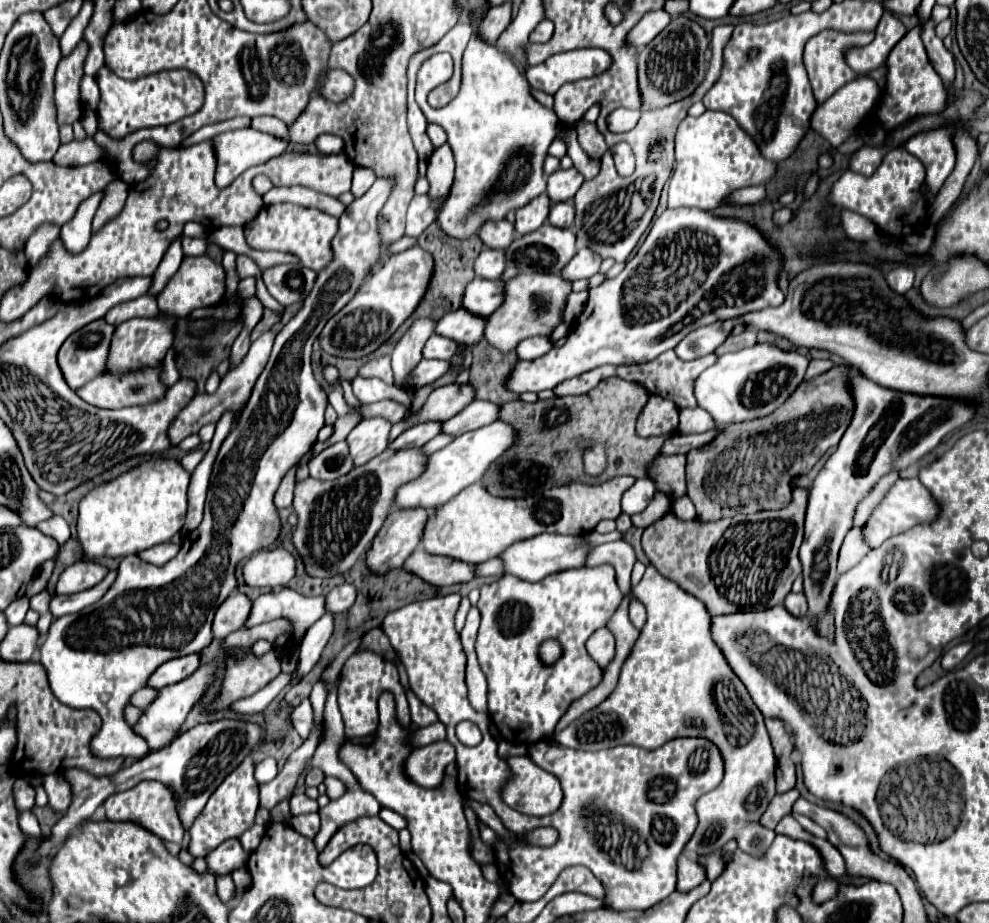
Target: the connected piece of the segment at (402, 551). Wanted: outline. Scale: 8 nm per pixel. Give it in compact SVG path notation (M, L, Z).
M392 510L368 550L368 566L384 572L404 564L420 544L428 516L428 510Z

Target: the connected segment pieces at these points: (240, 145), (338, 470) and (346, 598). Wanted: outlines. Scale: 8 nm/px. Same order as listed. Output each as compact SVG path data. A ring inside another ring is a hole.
M242 128L216 136L214 150L218 160L216 182L218 186L228 186L244 170L284 154L288 150L288 140L254 128Z
M336 442L308 462L310 476L316 480L336 480L352 470L352 458L346 442Z
M340 584L326 596L326 608L334 614L348 610L356 602L356 588L352 584Z

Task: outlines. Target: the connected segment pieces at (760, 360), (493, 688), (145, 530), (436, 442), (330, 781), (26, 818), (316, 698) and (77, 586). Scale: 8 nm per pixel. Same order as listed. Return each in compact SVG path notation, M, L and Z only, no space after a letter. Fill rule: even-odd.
M762 342L740 352L724 354L714 366L704 370L696 380L698 406L710 412L718 426L764 418L782 406L790 394L804 382L810 358L796 350L780 350L776 344Z
M612 566L564 570L560 574L550 574L540 582L526 582L512 578L512 574L504 574L496 582L480 588L478 610L482 614L482 624L476 640L476 654L482 672L488 678L488 714L504 740L522 742L526 746L548 740L568 706L600 682L604 670L590 658L584 644L598 628L604 628L610 622L620 602L622 592L616 584ZM546 640L558 640L562 646L562 656L552 666L546 666L538 654L540 644Z
M160 458L142 462L116 480L88 492L80 500L80 516L76 522L82 560L126 558L128 554L140 554L142 550L168 542L184 526L188 482L190 472L180 462Z
M440 434L440 436L432 438L432 440L424 446L424 454L432 454L432 452L436 452L436 450L440 450L440 448L448 446L452 440L454 440L454 438L452 438L452 436L448 436L448 434Z
M326 778L326 780L324 780L324 784L326 784L326 794L328 794L328 798L330 798L330 800L344 796L346 786L344 786L344 782L340 782L338 778Z
M26 810L20 814L20 830L28 836L28 838L40 838L40 828L38 828L38 820L36 816Z
M318 682L318 684L314 684L314 690L312 690L312 694L310 694L310 702L312 702L312 706L314 706L314 714L316 714L316 716L322 716L326 698L328 698L328 682Z
M76 562L60 574L56 594L76 594L80 590L88 590L96 586L106 574L108 568L98 562Z

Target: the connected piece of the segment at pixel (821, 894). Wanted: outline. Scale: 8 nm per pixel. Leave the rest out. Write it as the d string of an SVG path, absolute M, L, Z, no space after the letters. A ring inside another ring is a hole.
M834 878L819 882L813 892L814 902L821 904L822 902L830 900L830 898L834 898L837 890L838 881Z

